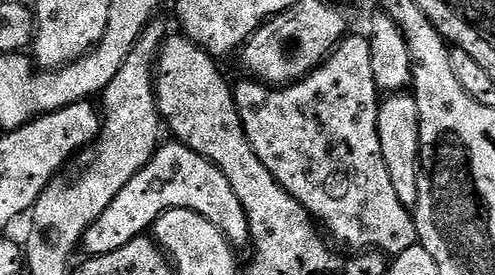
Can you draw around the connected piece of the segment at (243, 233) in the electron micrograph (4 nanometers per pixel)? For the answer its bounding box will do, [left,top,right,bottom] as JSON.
[83,141,250,257]

